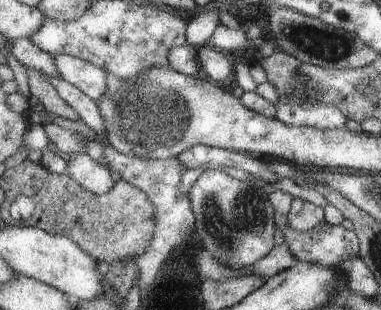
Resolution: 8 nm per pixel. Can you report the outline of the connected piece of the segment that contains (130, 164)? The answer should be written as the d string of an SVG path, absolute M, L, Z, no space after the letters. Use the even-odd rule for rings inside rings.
M112 145L105 147L105 162L111 172L127 182L130 186L141 190L151 204L151 211L154 218L154 230L147 242L147 248L143 254L135 256L133 261L139 270L139 292L147 292L155 280L155 274L165 260L165 256L175 248L177 244L185 243L185 240L195 240L194 236L194 217L191 211L191 202L189 194L178 190L182 174L181 162L172 158L140 158L137 156L128 156L119 154Z

